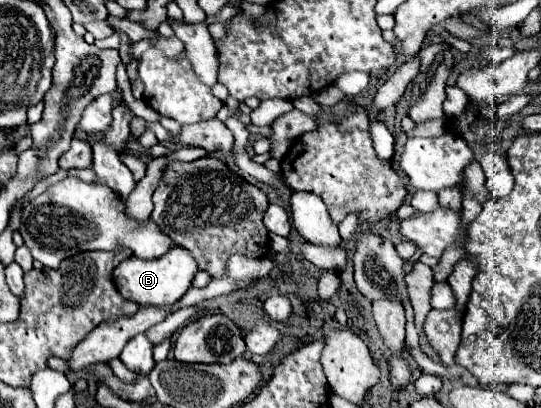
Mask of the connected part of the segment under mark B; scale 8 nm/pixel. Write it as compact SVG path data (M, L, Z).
M174 246L170 252L154 260L140 260L136 256L128 258L126 262L118 264L118 270L114 270L114 282L118 282L118 292L122 294L122 298L130 298L140 306L168 306L178 302L186 294L196 272L198 266L190 252L182 246Z

